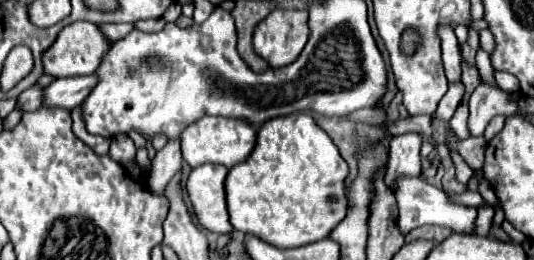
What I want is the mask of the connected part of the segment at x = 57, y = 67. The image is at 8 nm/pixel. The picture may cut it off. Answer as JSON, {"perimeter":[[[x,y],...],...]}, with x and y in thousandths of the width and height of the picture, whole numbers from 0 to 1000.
{"perimeter":[[[140,81],[133,96],[125,96],[103,150],[103,165],[96,173],[96,188],[88,188],[88,204],[81,204],[81,265],[84,288],[96,296],[133,296],[133,288],[170,288],[178,281],[178,265],[185,258],[197,196],[204,188],[204,158],[189,135],[189,119],[182,112],[178,88],[163,88],[163,81]]]}

